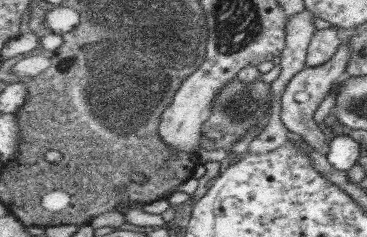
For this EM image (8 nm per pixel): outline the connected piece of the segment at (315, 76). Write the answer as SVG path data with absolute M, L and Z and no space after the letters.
M348 32L342 34L343 42L337 51L325 62L317 67L303 68L285 86L281 97L281 121L292 133L299 134L308 145L312 145L317 152L325 152L327 145L327 130L314 120L314 113L320 103L330 95L333 83L341 82L348 78L345 68L350 56L350 43L348 43Z

